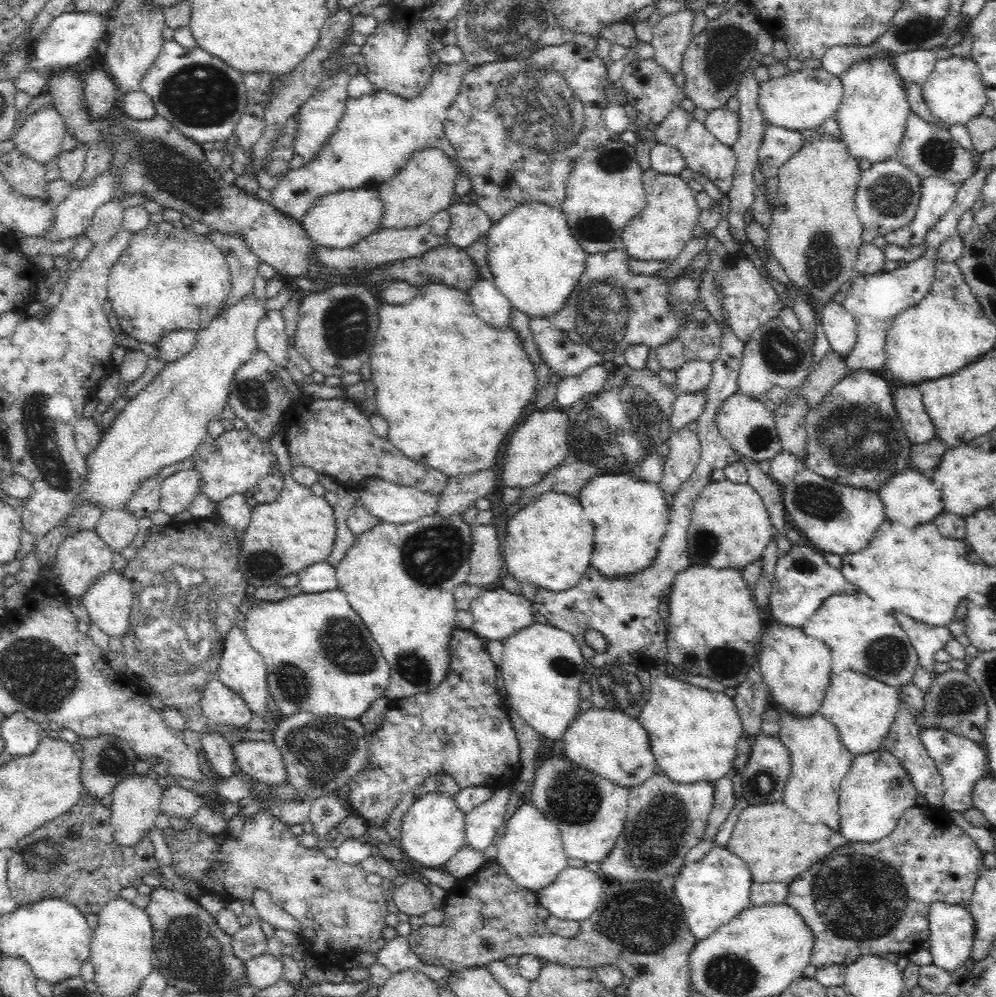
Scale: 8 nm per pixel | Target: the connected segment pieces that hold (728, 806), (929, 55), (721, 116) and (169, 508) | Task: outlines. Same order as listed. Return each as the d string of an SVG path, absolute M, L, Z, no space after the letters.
M726 775L724 778L717 780L714 785L715 795L713 807L709 814L708 826L701 839L704 842L714 842L714 836L718 834L718 830L726 822L728 814L732 812L732 808L736 804L732 776Z
M914 50L896 54L894 63L904 81L921 86L934 70L937 60L936 51Z
M724 107L707 114L703 123L724 147L731 148L739 139L740 121L740 112L732 112Z
M200 468L183 470L161 481L159 508L170 516L189 510L202 484Z

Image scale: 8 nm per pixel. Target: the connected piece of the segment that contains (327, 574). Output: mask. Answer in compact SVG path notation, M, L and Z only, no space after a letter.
M327 560L307 566L298 575L302 594L316 594L337 589L335 568Z

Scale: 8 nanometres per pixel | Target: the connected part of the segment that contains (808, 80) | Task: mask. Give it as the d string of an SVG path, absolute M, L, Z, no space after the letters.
M805 66L803 70L792 70L780 78L759 83L758 107L771 125L800 132L822 126L828 118L834 118L840 108L843 94L844 87L839 76L824 68Z

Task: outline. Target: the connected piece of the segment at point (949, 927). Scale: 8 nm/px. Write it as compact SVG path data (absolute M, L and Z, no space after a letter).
M934 903L929 908L930 936L928 950L932 954L933 964L944 971L955 971L964 961L971 958L976 940L976 922L970 909L963 905Z

